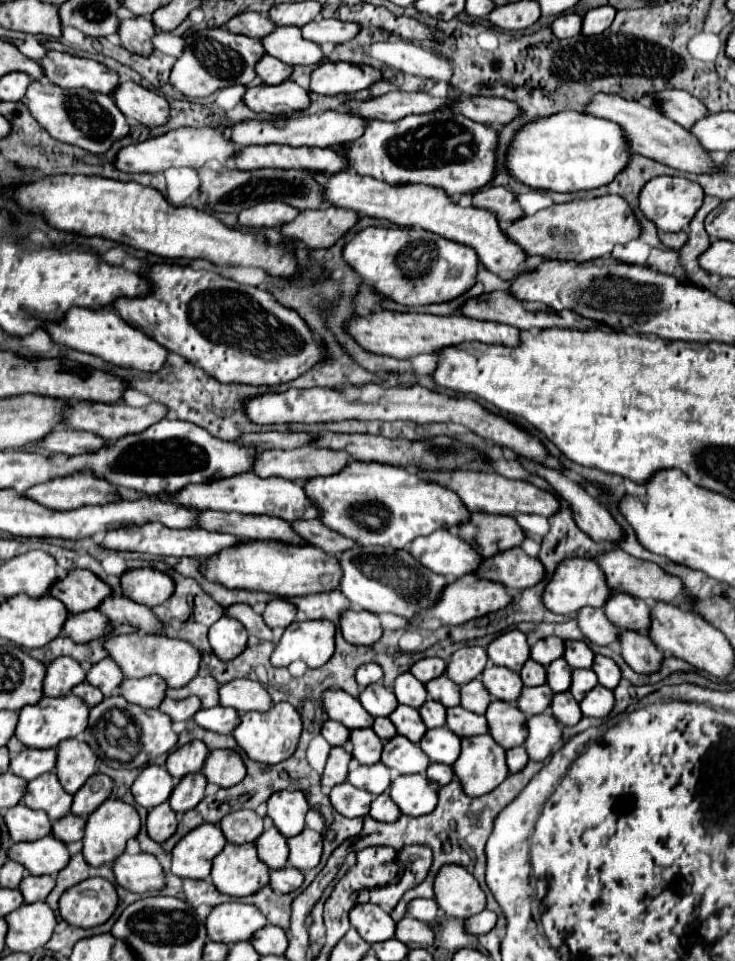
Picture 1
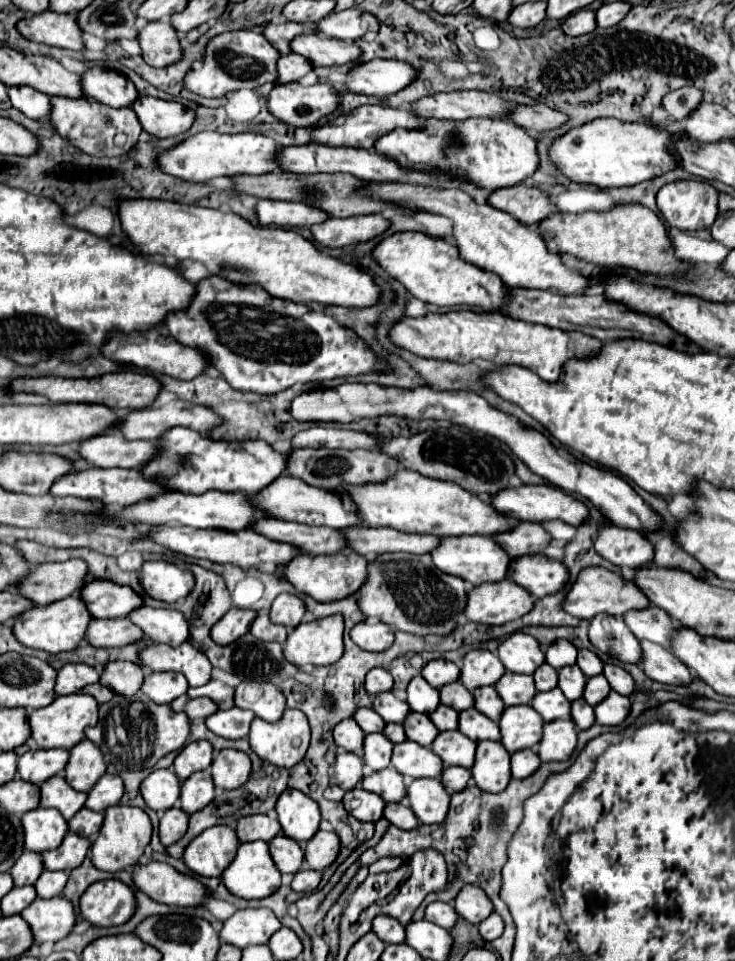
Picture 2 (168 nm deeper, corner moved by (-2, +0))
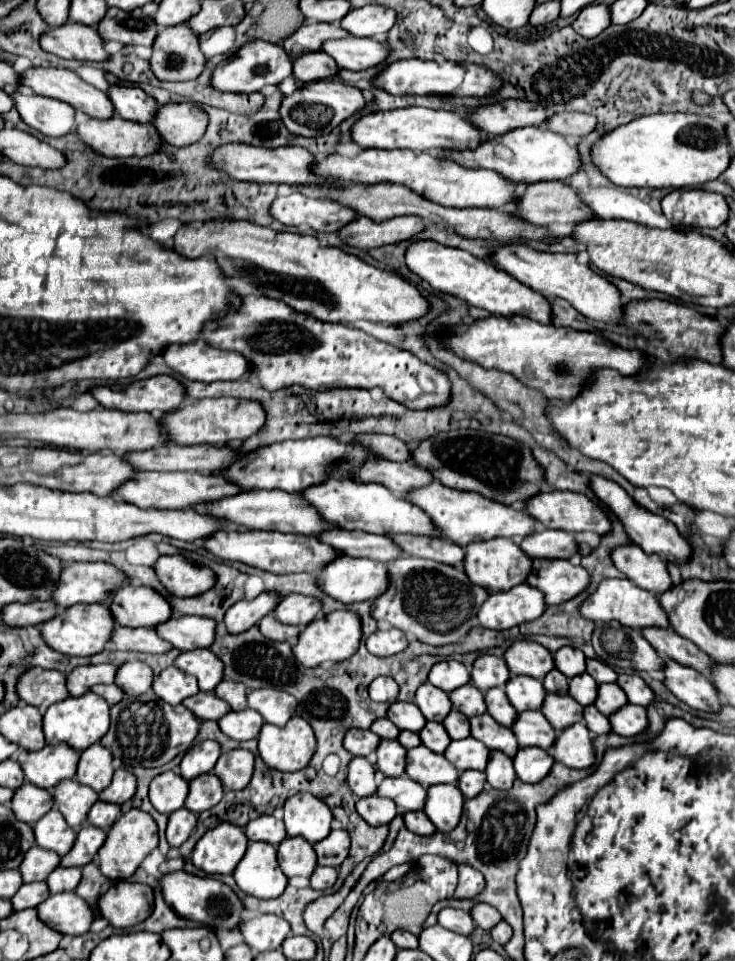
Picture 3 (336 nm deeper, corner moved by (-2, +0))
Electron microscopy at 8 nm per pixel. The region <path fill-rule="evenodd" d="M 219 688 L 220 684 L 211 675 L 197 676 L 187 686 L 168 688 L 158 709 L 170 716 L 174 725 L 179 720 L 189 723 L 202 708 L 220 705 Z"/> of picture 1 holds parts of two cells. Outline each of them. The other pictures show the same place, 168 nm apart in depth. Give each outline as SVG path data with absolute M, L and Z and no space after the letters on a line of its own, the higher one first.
M211 675L197 676L181 688L168 688L166 690L166 698L172 700L183 700L188 696L194 695L202 702L202 708L214 708L220 705L219 697L220 684Z
M194 695L188 696L188 698L183 700L172 700L172 698L165 697L165 700L163 700L158 709L170 716L172 723L177 725L179 720L191 722L193 716L199 710L202 710L202 702Z

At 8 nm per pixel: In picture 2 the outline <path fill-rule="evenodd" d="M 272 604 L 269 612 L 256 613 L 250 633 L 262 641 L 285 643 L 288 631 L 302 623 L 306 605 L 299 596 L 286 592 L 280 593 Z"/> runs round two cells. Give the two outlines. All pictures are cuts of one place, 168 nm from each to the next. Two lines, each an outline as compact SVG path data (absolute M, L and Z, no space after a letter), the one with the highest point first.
M286 592L280 593L272 604L269 615L274 624L286 626L288 630L292 630L302 623L306 605L299 596Z
M269 612L256 613L254 622L251 623L250 633L255 638L268 642L285 643L288 638L288 628L274 624L270 620Z

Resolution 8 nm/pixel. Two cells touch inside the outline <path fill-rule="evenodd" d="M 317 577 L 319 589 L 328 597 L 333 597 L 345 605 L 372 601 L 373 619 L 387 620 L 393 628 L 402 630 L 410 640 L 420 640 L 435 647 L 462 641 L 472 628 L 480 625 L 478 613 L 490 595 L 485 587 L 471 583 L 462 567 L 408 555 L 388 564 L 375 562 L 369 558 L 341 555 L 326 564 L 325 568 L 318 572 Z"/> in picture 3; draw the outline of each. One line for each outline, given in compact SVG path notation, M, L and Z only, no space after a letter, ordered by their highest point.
M341 555L318 572L318 587L328 597L333 597L345 605L376 600L389 588L386 565L386 563L375 562L369 558Z
M404 555L404 557L398 558L397 561L389 562L386 568L389 588L384 595L372 600L373 619L387 620L393 628L402 630L410 640L420 640L435 647L443 647L462 641L472 628L480 625L478 613L490 594L485 590L485 587L471 583L462 567Z

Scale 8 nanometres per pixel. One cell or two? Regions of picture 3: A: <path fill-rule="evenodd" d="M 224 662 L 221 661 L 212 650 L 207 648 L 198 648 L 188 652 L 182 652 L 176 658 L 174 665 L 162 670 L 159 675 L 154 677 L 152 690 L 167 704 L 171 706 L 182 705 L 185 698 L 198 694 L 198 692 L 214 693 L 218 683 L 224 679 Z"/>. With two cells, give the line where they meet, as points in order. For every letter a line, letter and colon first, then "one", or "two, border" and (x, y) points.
A: two, border (174, 666), (192, 674), (196, 678), (200, 690)

